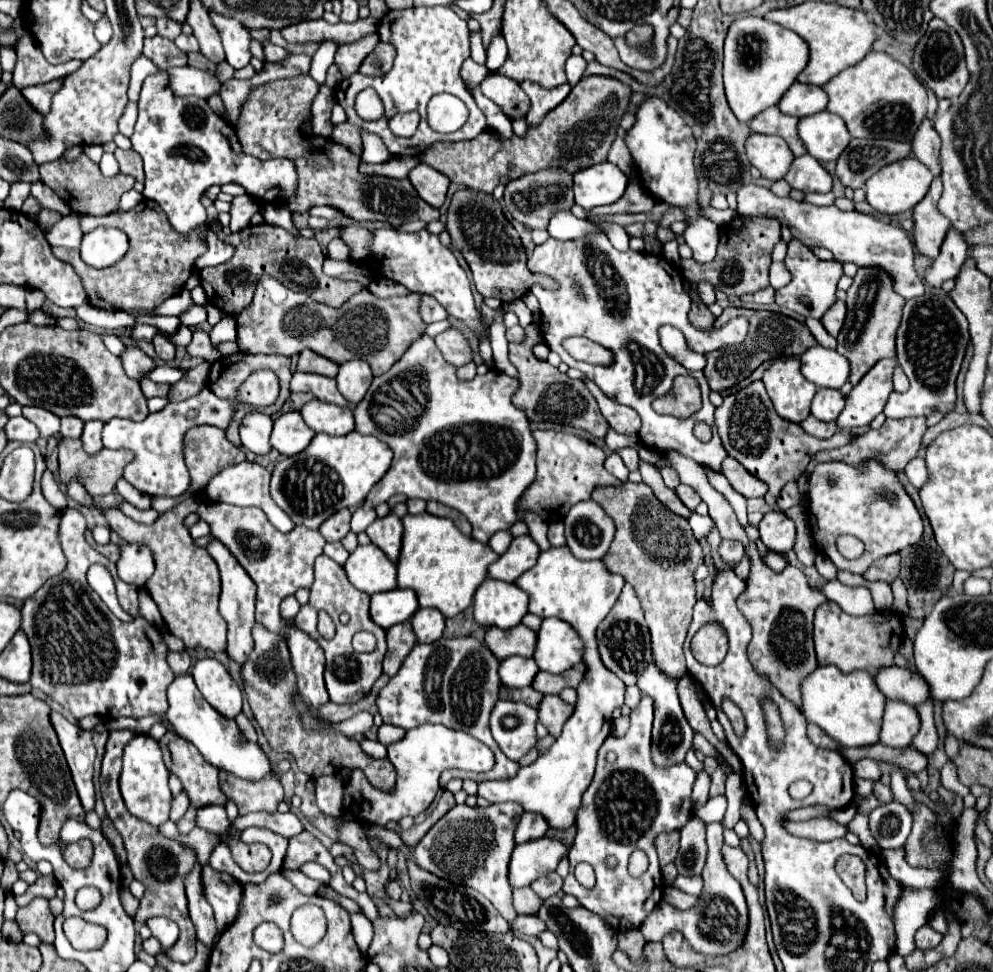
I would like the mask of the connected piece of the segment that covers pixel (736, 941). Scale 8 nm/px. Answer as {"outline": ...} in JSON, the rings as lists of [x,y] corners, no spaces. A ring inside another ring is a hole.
{"outline":[[[732,772],[726,778],[726,798],[728,798],[728,810],[722,822],[714,822],[706,826],[706,844],[708,844],[708,853],[706,864],[702,870],[701,876],[704,882],[704,892],[700,896],[698,906],[690,910],[678,912],[678,918],[664,918],[664,902],[658,902],[658,906],[650,912],[650,916],[642,922],[642,926],[662,926],[662,932],[668,934],[672,930],[682,932],[682,936],[690,942],[690,946],[706,956],[724,956],[730,952],[736,952],[744,944],[744,936],[748,930],[748,906],[742,894],[742,888],[738,880],[734,880],[723,860],[722,856],[722,832],[724,828],[734,828],[734,824],[740,820],[740,802],[744,796],[744,784],[740,774]]]}

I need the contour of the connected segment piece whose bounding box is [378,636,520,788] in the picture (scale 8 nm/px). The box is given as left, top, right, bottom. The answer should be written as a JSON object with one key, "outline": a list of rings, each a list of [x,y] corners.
{"outline":[[[440,638],[432,644],[416,644],[410,656],[404,660],[400,672],[382,688],[378,696],[378,710],[386,724],[400,726],[404,730],[410,730],[414,726],[420,726],[424,722],[432,724],[444,724],[454,730],[464,730],[466,734],[478,738],[494,752],[494,768],[488,772],[466,772],[466,770],[444,770],[440,776],[440,786],[452,778],[472,778],[476,782],[482,780],[502,780],[512,778],[518,772],[518,762],[512,762],[502,754],[498,744],[494,742],[490,734],[490,712],[494,704],[498,702],[498,690],[500,690],[500,676],[498,676],[500,660],[492,656],[490,648],[472,638]]]}

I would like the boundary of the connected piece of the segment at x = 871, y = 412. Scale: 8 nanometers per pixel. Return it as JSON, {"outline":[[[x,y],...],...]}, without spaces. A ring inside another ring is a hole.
{"outline":[[[896,358],[880,360],[850,392],[846,398],[846,406],[842,414],[838,416],[840,428],[858,428],[868,426],[888,402],[888,396],[892,394],[892,374],[898,366]]]}

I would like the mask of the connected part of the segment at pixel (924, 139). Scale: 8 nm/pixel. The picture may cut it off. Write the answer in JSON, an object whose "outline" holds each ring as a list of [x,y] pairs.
{"outline":[[[924,120],[912,140],[912,152],[914,156],[930,168],[934,176],[940,176],[940,140],[938,132],[934,132],[934,126],[930,120]]]}

